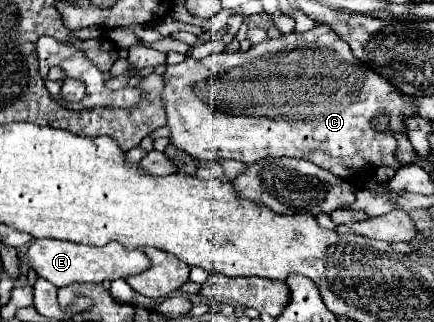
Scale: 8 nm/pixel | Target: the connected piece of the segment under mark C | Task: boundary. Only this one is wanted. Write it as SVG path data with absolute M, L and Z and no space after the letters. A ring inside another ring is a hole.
M317 24L307 32L293 32L277 40L265 40L251 46L247 52L221 52L203 60L185 58L179 64L167 64L161 78L161 102L167 112L169 140L175 148L199 160L233 158L253 164L267 156L289 156L309 160L345 180L357 178L365 166L377 168L379 164L387 164L397 170L401 164L395 160L393 134L405 130L401 116L417 114L409 102L367 64L361 64L357 58L343 60L343 40L323 24ZM381 112L389 116L385 132L373 130L373 118Z

